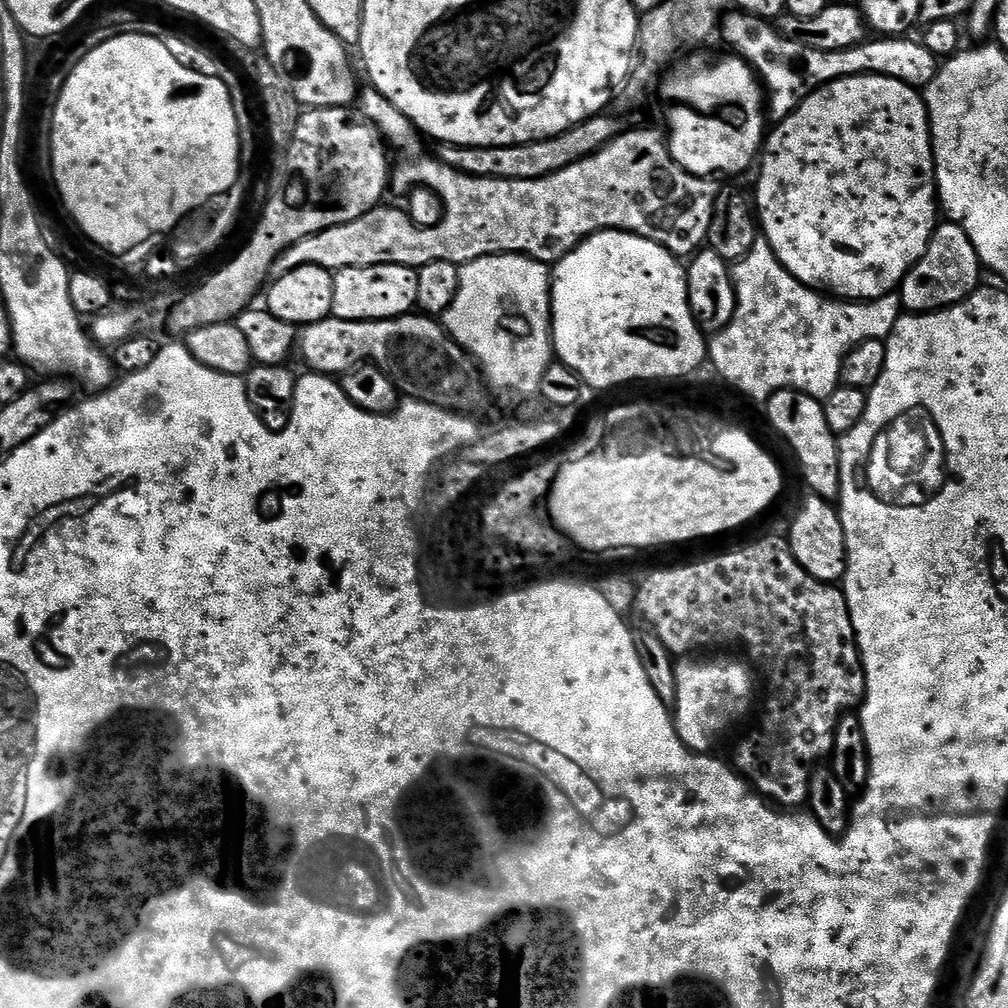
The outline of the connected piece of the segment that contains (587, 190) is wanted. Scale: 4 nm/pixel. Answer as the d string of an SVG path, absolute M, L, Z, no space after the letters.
M368 86L365 89L365 92L363 89L358 96L359 115L374 125L393 149L396 147L400 152L408 152L408 157L397 168L395 165L391 169L391 183L401 184L402 187L409 188L408 190L429 188L432 192L437 192L440 201L444 203L444 218L438 222L438 226L420 228L403 207L377 206L362 214L362 218L354 218L354 222L330 226L290 246L276 259L274 272L277 277L285 276L290 270L302 266L322 266L333 274L344 268L387 264L419 270L428 264L429 258L443 258L446 262L463 266L483 256L509 254L529 256L539 264L555 266L563 256L573 252L587 236L593 236L595 232L633 232L635 236L658 242L681 258L691 257L697 250L705 247L716 209L716 197L722 191L721 185L716 185L719 183L712 178L689 176L684 167L672 157L663 131L655 132L652 128L638 128L634 132L623 131L598 154L576 162L566 170L558 170L537 180L499 180L467 176L435 155L427 156L420 149L421 133L409 122L406 114L399 112L376 88Z

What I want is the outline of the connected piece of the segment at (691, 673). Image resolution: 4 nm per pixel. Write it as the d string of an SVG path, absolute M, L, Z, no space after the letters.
M680 658L676 660L676 681L678 682L678 698L676 699L676 707L674 709L674 719L676 722L676 729L678 730L678 738L682 738L684 745L690 749L691 752L703 752L705 754L713 751L712 747L719 742L724 736L724 731L743 714L748 708L748 703L752 700L752 676L754 680L754 672L747 663L739 664L736 660L700 660L704 658Z

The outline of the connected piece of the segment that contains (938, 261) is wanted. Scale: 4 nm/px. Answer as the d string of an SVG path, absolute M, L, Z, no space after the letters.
M951 222L937 223L936 233L930 238L926 254L908 271L898 289L900 303L909 313L940 312L960 304L981 287L982 265L966 230Z

